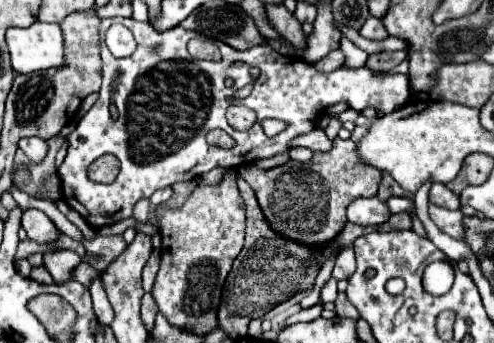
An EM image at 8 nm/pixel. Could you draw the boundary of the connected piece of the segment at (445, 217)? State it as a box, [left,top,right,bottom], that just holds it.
[428,204,464,240]

